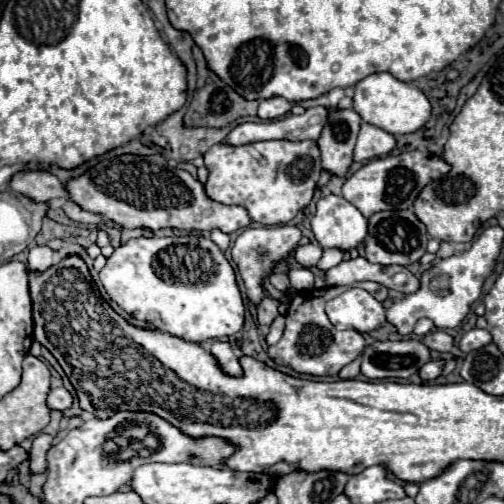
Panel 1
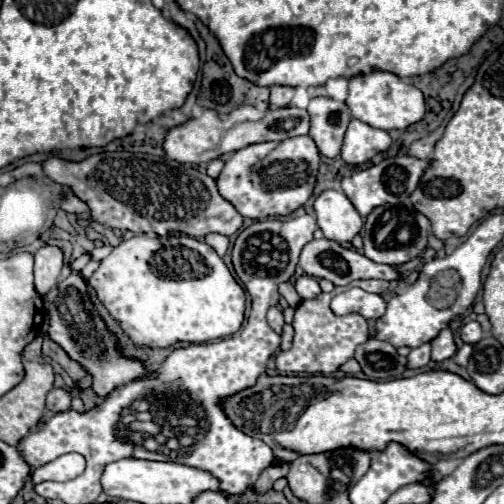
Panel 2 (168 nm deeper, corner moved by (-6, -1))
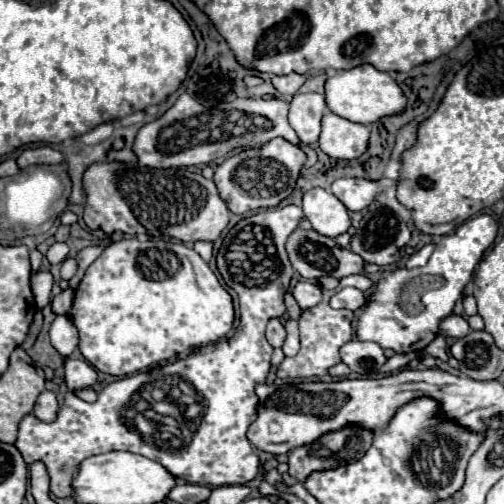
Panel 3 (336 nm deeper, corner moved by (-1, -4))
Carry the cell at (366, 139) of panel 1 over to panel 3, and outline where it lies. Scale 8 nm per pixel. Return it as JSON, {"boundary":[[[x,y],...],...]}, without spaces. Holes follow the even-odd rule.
{"boundary":[[[327,112],[323,116],[323,130],[319,138],[321,150],[337,160],[357,160],[367,152],[371,130],[363,124],[339,118]]]}

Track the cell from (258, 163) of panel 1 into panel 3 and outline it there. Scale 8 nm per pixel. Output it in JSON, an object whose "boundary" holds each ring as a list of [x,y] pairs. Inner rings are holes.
{"boundary":[[[275,138],[259,148],[257,158],[251,158],[245,154],[227,158],[215,170],[213,180],[217,184],[219,196],[227,202],[229,210],[233,214],[245,214],[245,212],[251,212],[257,208],[279,206],[283,202],[283,198],[287,198],[291,194],[291,190],[295,188],[305,162],[307,162],[307,156],[299,146],[295,146],[283,138]]]}

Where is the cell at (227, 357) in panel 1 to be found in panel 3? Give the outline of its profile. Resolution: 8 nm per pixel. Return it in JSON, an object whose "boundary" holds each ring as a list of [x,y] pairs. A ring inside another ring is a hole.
{"boundary":[[[293,204],[283,208],[269,208],[251,218],[241,220],[227,232],[223,246],[219,248],[217,254],[217,268],[225,284],[239,294],[239,306],[241,306],[239,328],[231,338],[223,338],[219,342],[195,348],[183,360],[175,360],[165,366],[155,366],[147,372],[139,372],[123,380],[117,380],[105,386],[95,402],[85,402],[77,398],[73,392],[69,392],[65,396],[63,408],[59,410],[59,416],[49,424],[39,422],[39,418],[33,418],[33,414],[21,420],[15,446],[27,464],[33,462],[45,464],[49,472],[53,496],[57,498],[73,496],[71,478],[75,478],[75,470],[79,470],[79,462],[83,462],[83,458],[105,454],[111,450],[129,450],[141,454],[165,466],[173,476],[209,488],[241,486],[241,484],[249,484],[253,478],[259,476],[261,460],[257,450],[247,440],[245,432],[249,424],[255,420],[255,408],[259,404],[255,386],[259,382],[265,382],[271,368],[273,346],[265,338],[265,326],[271,318],[281,318],[285,314],[283,294],[287,292],[289,280],[293,276],[293,266],[287,258],[285,242],[299,228],[299,222],[303,218],[305,218],[303,210]],[[163,412],[181,412],[181,416],[173,418]]]}

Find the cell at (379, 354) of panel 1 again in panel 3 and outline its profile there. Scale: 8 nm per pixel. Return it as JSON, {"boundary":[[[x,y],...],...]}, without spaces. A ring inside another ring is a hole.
{"boundary":[[[357,338],[341,346],[341,360],[361,378],[381,378],[381,366],[387,362],[377,342],[361,342]]]}

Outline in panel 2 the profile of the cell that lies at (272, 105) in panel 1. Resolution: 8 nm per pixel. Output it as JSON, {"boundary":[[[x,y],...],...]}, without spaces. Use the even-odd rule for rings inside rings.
{"boundary":[[[274,85],[272,91],[270,91],[270,103],[272,105],[278,105],[278,107],[286,107],[286,105],[290,105],[292,95],[294,95],[294,87]]]}

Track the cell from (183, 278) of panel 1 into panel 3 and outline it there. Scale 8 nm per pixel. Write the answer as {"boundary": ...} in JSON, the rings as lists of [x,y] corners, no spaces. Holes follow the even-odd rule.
{"boundary":[[[125,238],[107,246],[105,252],[85,270],[83,280],[75,290],[69,318],[79,330],[81,354],[95,370],[113,376],[129,376],[171,360],[189,348],[199,348],[223,338],[233,328],[235,310],[233,298],[197,252],[177,242],[139,242],[135,238]]]}

